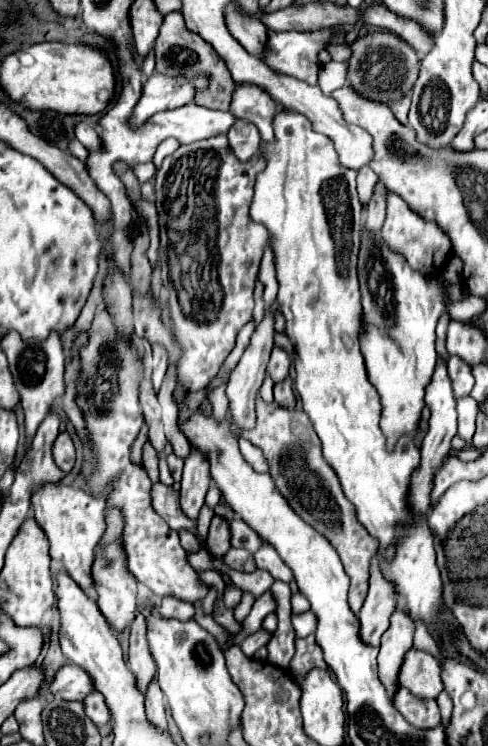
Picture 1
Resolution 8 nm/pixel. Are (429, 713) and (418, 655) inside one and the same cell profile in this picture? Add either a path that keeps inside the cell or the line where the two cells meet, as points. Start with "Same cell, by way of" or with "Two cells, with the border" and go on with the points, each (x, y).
Two cells, with the border (398, 683), (401, 683), (405, 688), (407, 688), (408, 691), (411, 691), (415, 696), (418, 696), (419, 698), (437, 699)

